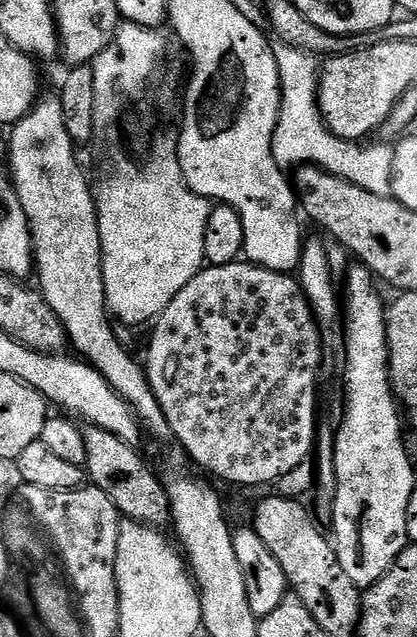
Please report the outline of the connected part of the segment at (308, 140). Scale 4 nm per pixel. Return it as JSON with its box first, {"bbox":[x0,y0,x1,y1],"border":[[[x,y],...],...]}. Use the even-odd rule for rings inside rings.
{"bbox":[273,44,393,197],"border":[[[278,44],[274,48],[273,54],[275,55],[275,63],[279,63],[279,79],[281,80],[281,110],[279,111],[279,119],[277,120],[277,126],[275,127],[275,135],[273,136],[273,154],[275,155],[275,163],[279,163],[282,169],[289,171],[294,167],[300,167],[303,165],[317,165],[321,169],[325,169],[328,173],[333,173],[337,177],[347,179],[351,183],[355,183],[359,187],[363,187],[367,191],[371,191],[375,195],[383,195],[384,197],[390,196],[393,191],[393,149],[390,146],[385,145],[365,145],[369,143],[358,143],[355,141],[345,141],[341,137],[335,136],[335,134],[325,126],[325,121],[321,117],[321,109],[317,106],[317,82],[319,80],[319,61],[311,53],[304,53],[299,51],[295,47],[290,45]]]}

